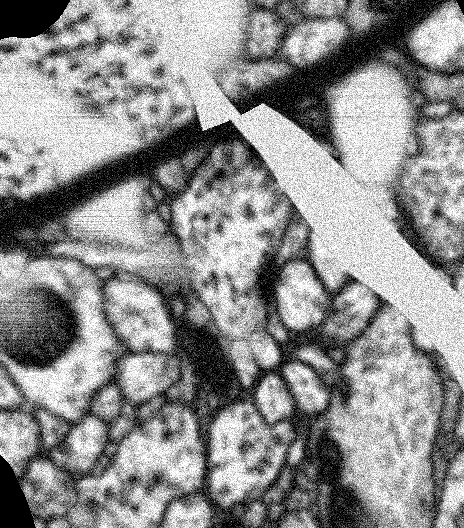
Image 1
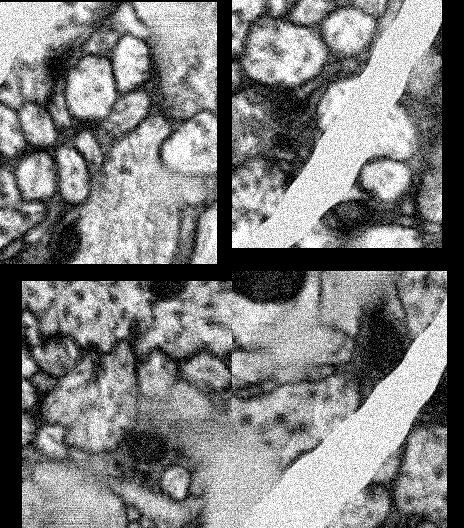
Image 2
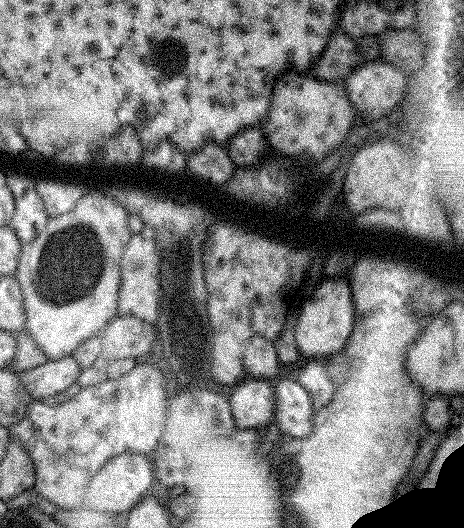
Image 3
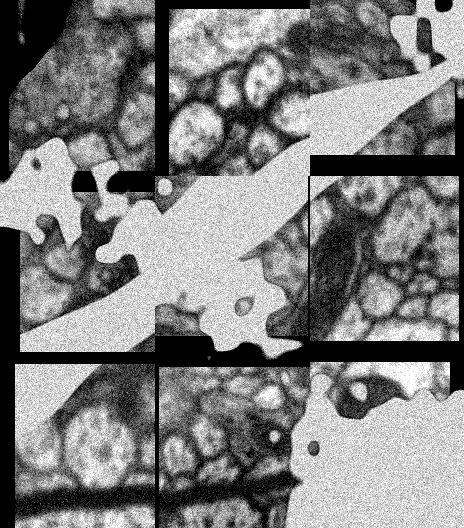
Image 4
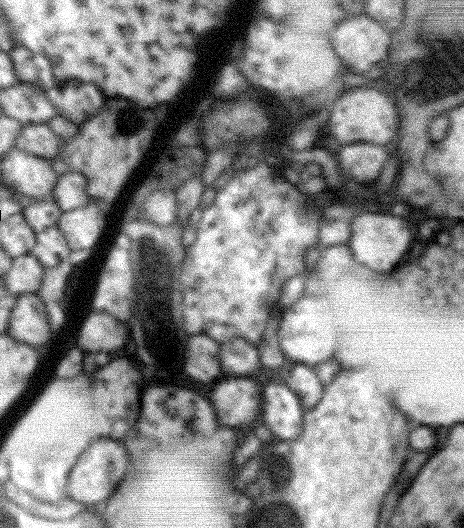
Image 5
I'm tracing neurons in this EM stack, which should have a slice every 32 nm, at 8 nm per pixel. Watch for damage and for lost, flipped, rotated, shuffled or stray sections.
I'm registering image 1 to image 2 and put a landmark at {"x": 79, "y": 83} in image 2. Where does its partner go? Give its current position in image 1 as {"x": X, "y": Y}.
{"x": 285, "y": 295}

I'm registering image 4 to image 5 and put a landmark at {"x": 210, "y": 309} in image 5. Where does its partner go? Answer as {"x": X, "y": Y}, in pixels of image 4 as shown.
{"x": 286, "y": 261}

